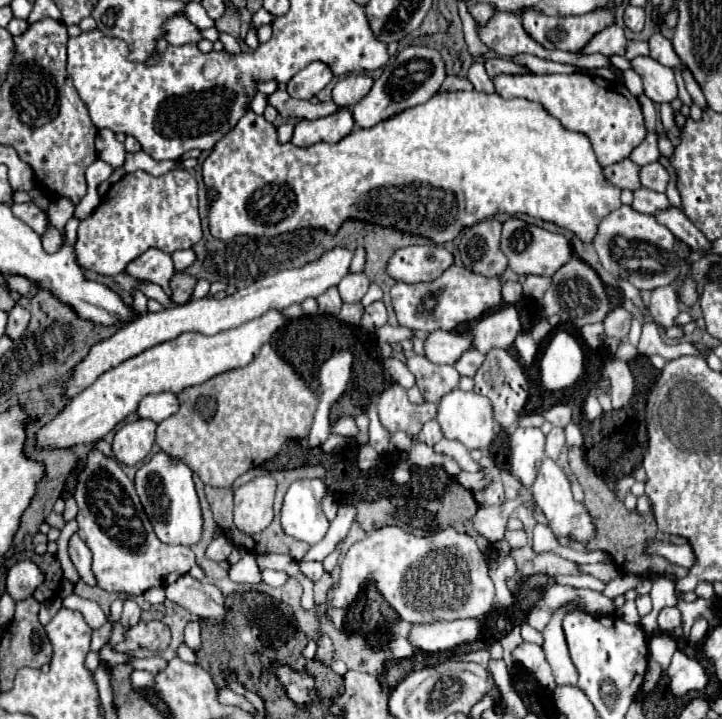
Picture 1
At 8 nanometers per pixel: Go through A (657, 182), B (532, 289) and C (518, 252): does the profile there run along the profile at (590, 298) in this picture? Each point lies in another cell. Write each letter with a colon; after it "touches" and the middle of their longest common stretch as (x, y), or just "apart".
A: apart
B: touches (547, 290)
C: touches (562, 265)

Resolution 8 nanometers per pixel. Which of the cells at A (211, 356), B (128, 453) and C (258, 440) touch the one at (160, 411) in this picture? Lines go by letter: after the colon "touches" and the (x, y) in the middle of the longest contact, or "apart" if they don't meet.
A: touches (152, 393)
B: touches (150, 419)
C: touches (175, 412)

